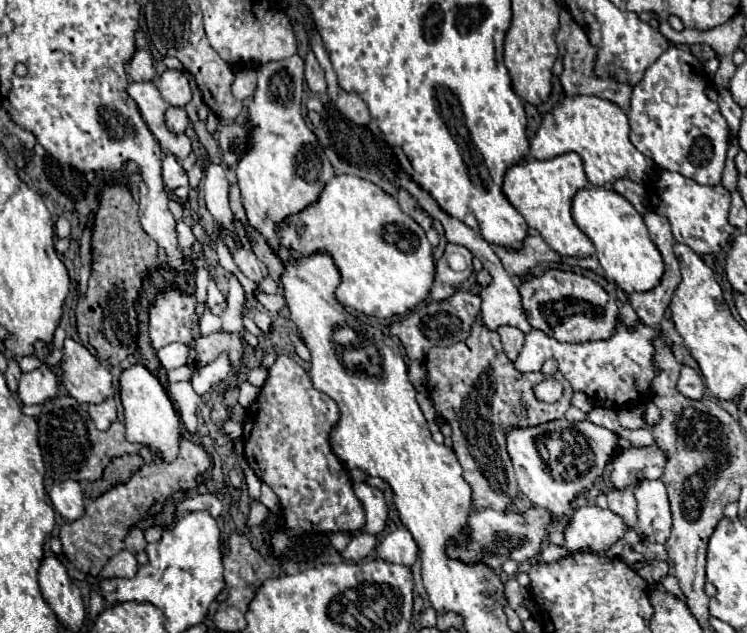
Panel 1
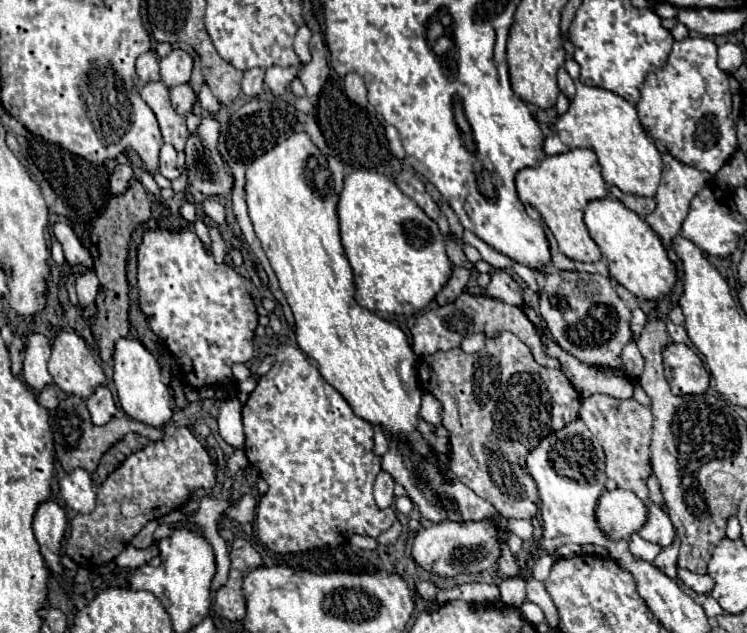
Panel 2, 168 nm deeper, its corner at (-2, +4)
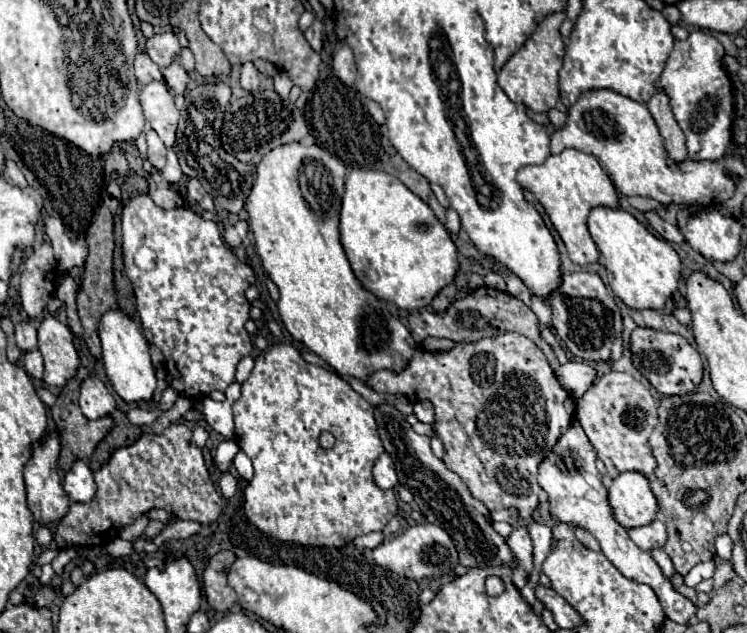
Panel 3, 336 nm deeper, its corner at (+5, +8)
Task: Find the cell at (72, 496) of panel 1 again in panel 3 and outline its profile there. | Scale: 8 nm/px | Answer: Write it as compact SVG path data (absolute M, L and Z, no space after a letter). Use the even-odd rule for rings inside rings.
M75 460L71 470L65 474L63 490L75 502L89 502L95 496L93 472L83 460Z

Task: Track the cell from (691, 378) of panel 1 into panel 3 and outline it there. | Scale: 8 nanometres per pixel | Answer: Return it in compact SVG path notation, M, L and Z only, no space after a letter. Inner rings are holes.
M635 328L631 332L631 358L633 366L651 382L651 386L665 396L689 394L703 378L703 362L699 352L679 334L661 332L653 328Z

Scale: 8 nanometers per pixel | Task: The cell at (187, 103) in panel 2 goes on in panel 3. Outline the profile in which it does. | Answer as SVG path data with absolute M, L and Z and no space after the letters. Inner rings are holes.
M173 60L167 68L163 68L163 78L165 78L169 90L177 96L177 94L183 94L183 92L185 92L189 74L185 72L185 68L181 66L179 60Z

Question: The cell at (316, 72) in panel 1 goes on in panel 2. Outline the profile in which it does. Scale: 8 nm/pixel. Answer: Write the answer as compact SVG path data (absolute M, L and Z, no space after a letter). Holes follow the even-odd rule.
M314 34L310 40L310 52L312 52L312 60L310 64L306 64L298 78L306 88L306 96L316 98L322 92L326 78L328 78L328 60L326 60L326 44L322 40L322 34Z

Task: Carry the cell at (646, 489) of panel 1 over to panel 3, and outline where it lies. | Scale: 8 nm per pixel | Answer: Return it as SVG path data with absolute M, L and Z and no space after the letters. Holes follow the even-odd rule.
M661 518L653 520L647 526L639 526L639 528L631 528L629 530L629 538L643 550L653 550L653 548L663 548L667 542L667 530L665 530L665 522Z

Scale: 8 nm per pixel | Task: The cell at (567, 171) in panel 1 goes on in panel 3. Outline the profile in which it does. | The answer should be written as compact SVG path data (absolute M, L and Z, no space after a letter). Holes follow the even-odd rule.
M565 148L557 156L549 156L543 164L537 166L525 166L517 174L517 182L531 190L535 198L543 204L547 216L551 218L555 230L563 238L569 258L579 264L587 266L599 260L599 250L587 230L587 216L593 208L597 206L607 206L607 208L617 208L619 198L617 190L607 176L607 172L601 168L599 160L593 154L585 154L575 148Z

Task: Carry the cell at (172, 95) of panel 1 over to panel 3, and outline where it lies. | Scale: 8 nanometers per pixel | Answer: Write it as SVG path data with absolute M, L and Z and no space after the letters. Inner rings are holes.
M163 32L163 34L153 34L147 40L145 52L159 68L165 68L179 56L181 46L179 46L179 40L173 32Z

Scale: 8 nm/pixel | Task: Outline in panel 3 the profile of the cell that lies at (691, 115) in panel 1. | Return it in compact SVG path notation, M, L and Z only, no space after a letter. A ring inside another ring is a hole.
M693 30L687 40L675 40L667 66L657 80L657 88L671 98L673 114L685 132L687 152L693 160L717 160L731 148L731 80L721 66L725 50L715 36L703 30Z

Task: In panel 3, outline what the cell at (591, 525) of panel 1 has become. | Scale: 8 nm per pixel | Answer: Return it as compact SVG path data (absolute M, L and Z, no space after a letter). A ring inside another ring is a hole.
M641 472L619 474L609 488L609 504L617 522L625 528L649 524L659 512L649 480Z

